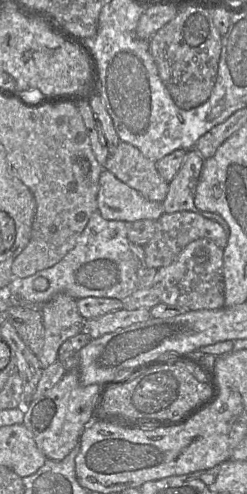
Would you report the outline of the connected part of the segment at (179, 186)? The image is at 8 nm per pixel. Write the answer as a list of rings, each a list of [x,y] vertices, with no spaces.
[[[196,149],[188,151],[183,165],[169,183],[167,196],[162,202],[164,213],[170,214],[188,211],[216,221],[227,232],[228,240],[228,226],[223,218],[219,214],[199,210],[194,204],[196,186],[200,178],[204,161],[205,159]]]

